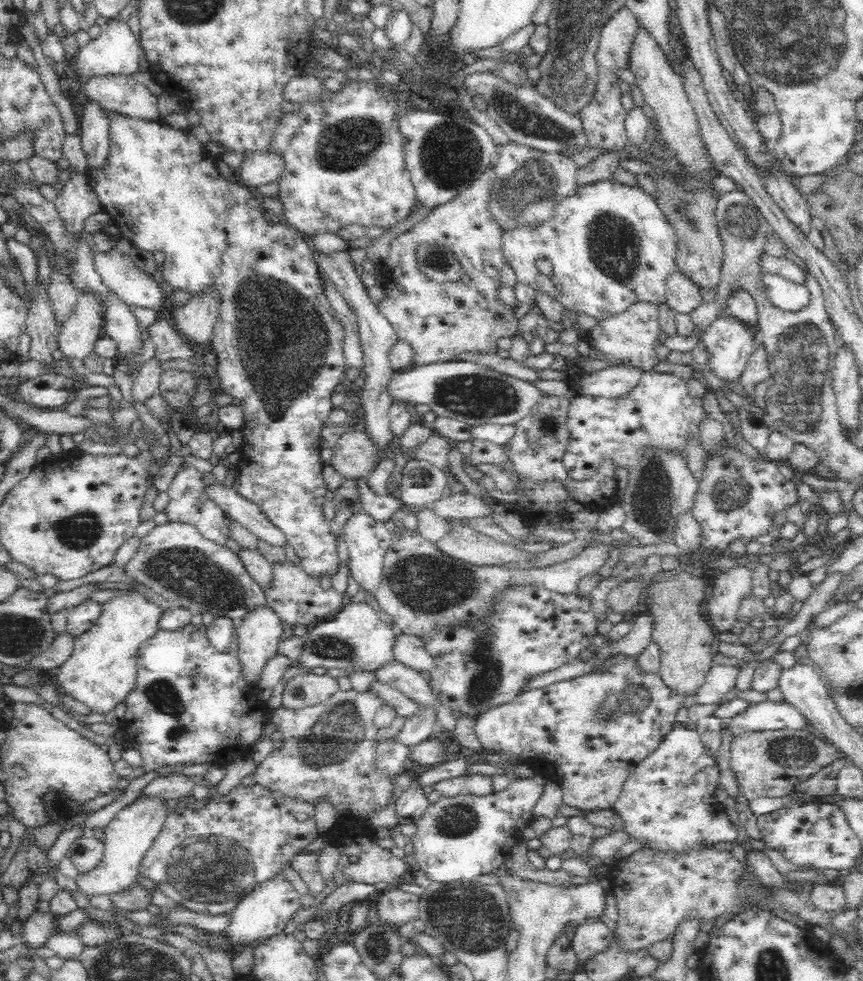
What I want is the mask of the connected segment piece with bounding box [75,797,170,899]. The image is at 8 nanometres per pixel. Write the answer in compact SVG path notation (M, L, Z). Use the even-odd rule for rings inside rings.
M148 797L137 801L120 810L116 817L103 828L105 850L98 866L94 866L86 874L80 874L75 879L78 883L76 891L84 894L86 898L90 899L92 896L100 894L112 896L112 894L124 892L139 876L140 860L162 829L166 816L169 814L170 803L167 803L164 799L148 799Z

